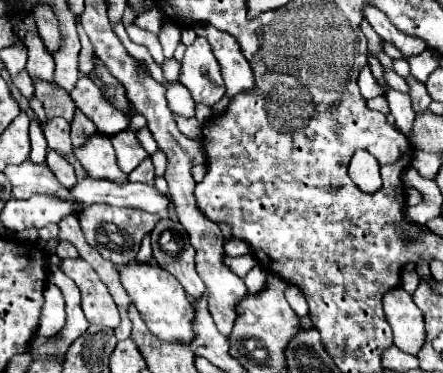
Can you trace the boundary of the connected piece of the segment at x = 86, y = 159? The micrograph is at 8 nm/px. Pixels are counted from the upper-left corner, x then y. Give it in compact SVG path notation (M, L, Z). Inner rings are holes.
M93 133L85 137L85 143L73 149L73 155L81 161L83 169L89 173L89 177L101 177L101 179L113 179L113 181L125 181L127 175L119 169L115 161L115 151L111 145L111 139L103 133Z

